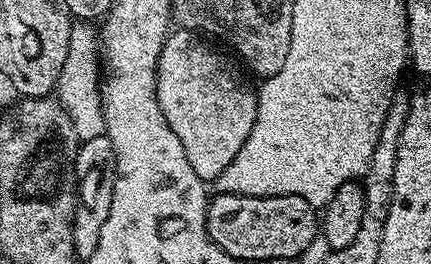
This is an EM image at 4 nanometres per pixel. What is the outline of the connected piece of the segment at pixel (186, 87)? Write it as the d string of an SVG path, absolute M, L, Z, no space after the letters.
M171 30L160 49L154 92L172 133L180 137L180 145L188 153L188 165L196 169L196 177L217 181L252 133L258 97L255 88L250 88L206 43L195 32Z

